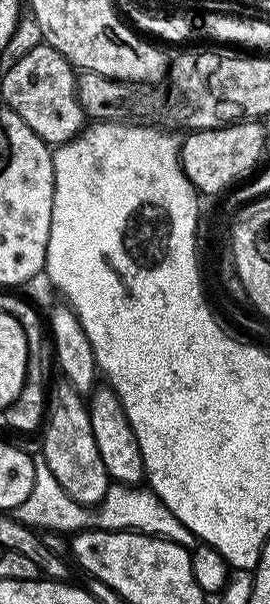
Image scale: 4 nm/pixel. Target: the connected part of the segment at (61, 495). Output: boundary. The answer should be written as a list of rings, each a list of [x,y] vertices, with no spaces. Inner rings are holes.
[[[42,454],[34,457],[35,473],[33,474],[33,490],[29,490],[29,498],[21,502],[17,509],[17,518],[27,527],[36,530],[48,528],[51,532],[67,532],[74,534],[84,530],[98,530],[101,532],[143,532],[146,536],[156,536],[169,542],[177,542],[185,549],[195,547],[197,541],[189,526],[161,502],[161,498],[150,487],[134,484],[112,483],[100,504],[88,506],[78,504],[65,490],[61,490],[61,482],[53,478],[49,466]]]

